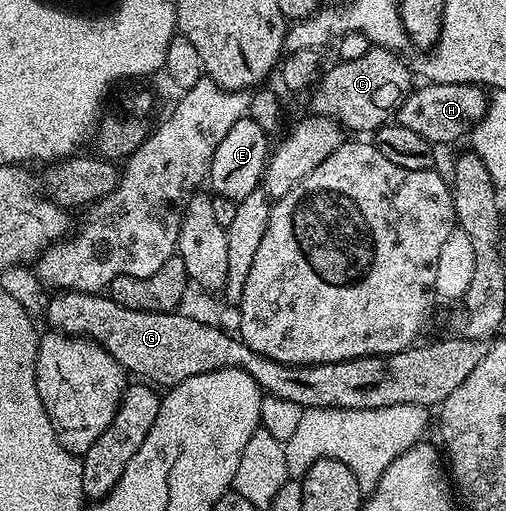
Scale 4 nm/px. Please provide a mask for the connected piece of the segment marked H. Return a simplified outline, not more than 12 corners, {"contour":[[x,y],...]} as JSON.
{"contour":[[482,85],[412,88],[397,123],[432,146],[468,136],[485,115]]}

